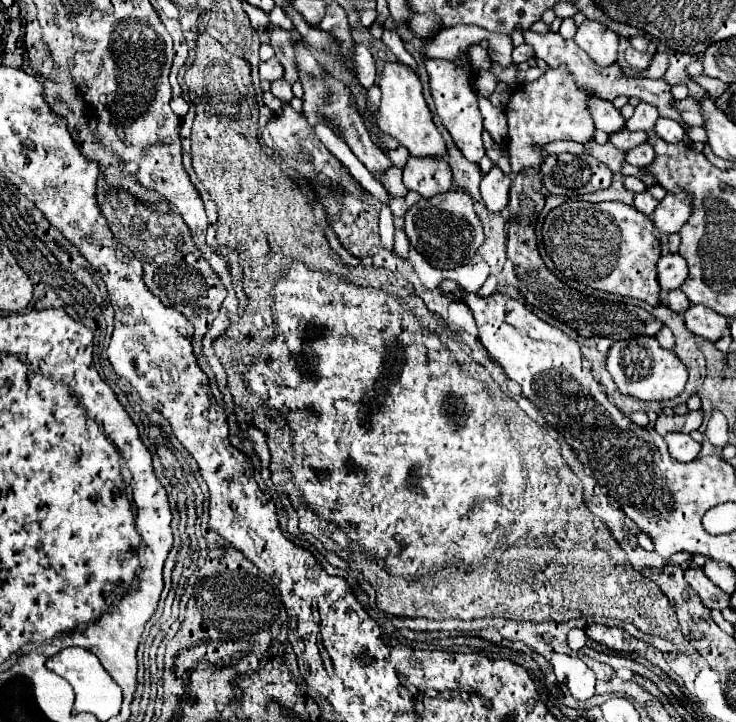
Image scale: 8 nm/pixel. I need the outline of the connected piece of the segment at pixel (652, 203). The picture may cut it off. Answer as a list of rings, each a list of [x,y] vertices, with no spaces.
[[[643,191],[643,193],[637,193],[637,195],[635,195],[633,205],[635,205],[643,215],[649,217],[649,215],[653,213],[653,209],[657,207],[657,201],[655,201],[647,191]]]

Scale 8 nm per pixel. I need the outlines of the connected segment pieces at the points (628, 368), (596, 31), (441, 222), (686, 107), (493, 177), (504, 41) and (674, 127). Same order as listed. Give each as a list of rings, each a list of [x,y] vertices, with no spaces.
[[[635,337],[629,341],[613,343],[607,355],[607,371],[611,373],[621,393],[647,403],[671,401],[685,389],[687,383],[685,365],[679,361],[677,355],[661,349],[655,337]]]
[[[585,19],[579,25],[573,39],[579,45],[579,49],[583,49],[589,55],[589,59],[599,67],[609,67],[615,63],[619,37],[605,25]]]
[[[451,189],[449,193],[421,199],[409,207],[405,213],[405,233],[411,241],[411,247],[437,269],[455,269],[465,265],[485,239],[481,221],[473,211],[473,201],[461,189]]]
[[[687,97],[683,101],[673,101],[673,107],[681,113],[683,121],[687,125],[703,125],[703,117],[701,117],[701,109],[697,109],[697,101],[693,97]]]
[[[491,167],[481,179],[481,197],[489,211],[501,211],[509,199],[511,177],[505,177],[499,167]]]
[[[487,33],[487,51],[493,63],[499,63],[504,67],[508,67],[512,63],[513,45],[511,45],[511,37],[505,33]]]
[[[663,117],[657,119],[655,133],[657,133],[663,141],[667,141],[667,143],[679,143],[679,141],[683,141],[683,137],[685,137],[685,131],[683,131],[683,127],[681,127],[677,121],[673,121],[673,119],[663,119]]]

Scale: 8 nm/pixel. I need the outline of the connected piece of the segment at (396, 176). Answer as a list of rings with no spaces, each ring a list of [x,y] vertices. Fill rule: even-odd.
[[[389,169],[387,173],[385,173],[385,189],[387,189],[387,193],[391,193],[393,197],[405,197],[407,195],[407,189],[405,189],[405,185],[401,183],[401,169]]]

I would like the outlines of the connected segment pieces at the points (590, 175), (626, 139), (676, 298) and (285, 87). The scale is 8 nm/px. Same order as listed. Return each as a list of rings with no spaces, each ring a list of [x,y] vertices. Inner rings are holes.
[[[589,153],[581,155],[547,155],[541,163],[543,187],[551,195],[579,197],[599,189],[607,189],[613,181],[611,169]]]
[[[619,129],[615,133],[609,135],[609,141],[619,149],[619,151],[627,151],[631,147],[637,147],[639,143],[643,143],[647,137],[647,131],[629,131],[629,129]]]
[[[673,289],[667,293],[667,307],[675,313],[683,313],[689,307],[689,299],[685,297],[685,293],[681,289]]]
[[[285,79],[273,81],[273,83],[271,83],[271,93],[273,93],[277,99],[281,99],[281,101],[289,101],[289,99],[293,97],[291,85],[289,85]]]

